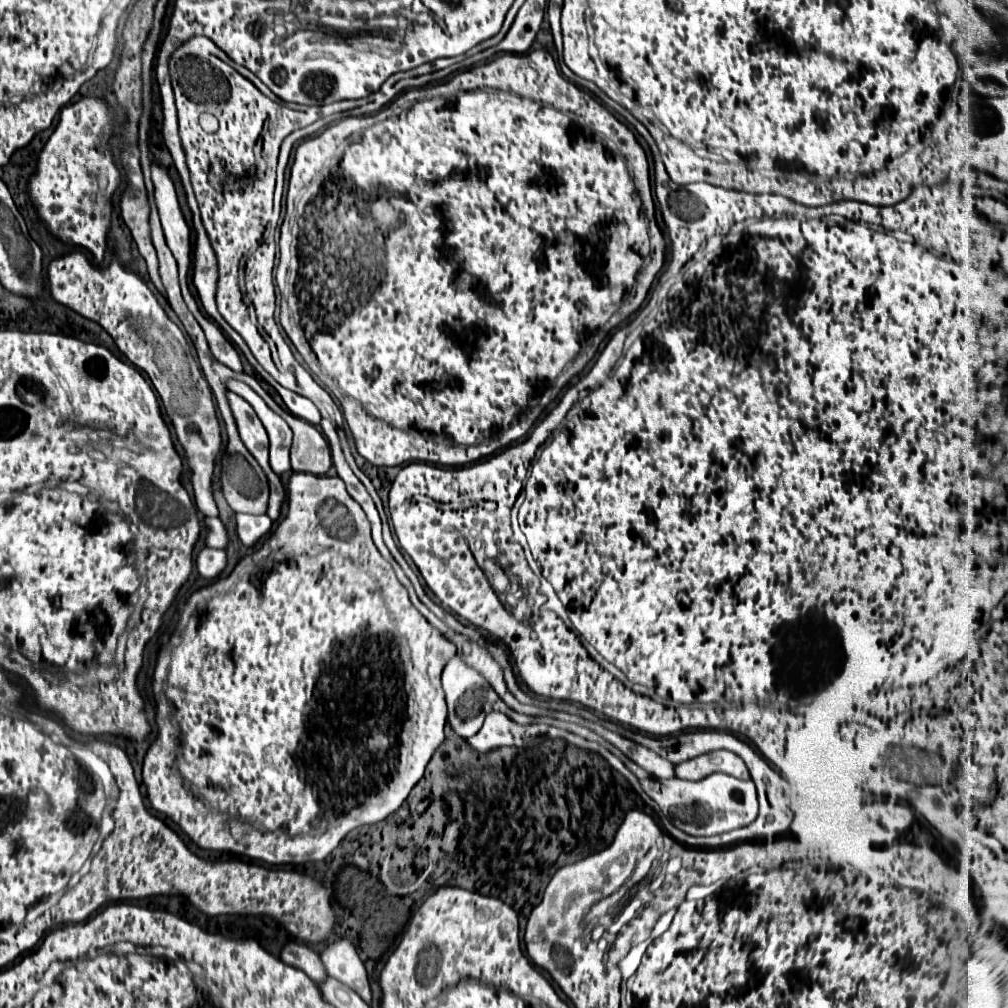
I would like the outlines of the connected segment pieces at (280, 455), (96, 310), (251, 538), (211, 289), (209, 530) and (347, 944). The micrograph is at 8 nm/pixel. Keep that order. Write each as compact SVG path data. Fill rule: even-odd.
M227 380L227 388L235 394L239 394L241 398L245 398L253 410L257 412L259 420L263 422L267 434L269 434L269 440L271 440L271 456L269 456L269 464L271 468L277 472L277 474L283 474L287 470L291 470L291 464L289 464L289 448L291 448L291 428L287 426L287 422L275 414L265 402L263 398L247 388L247 384L239 382L239 380Z
M69 252L49 264L47 280L49 294L55 302L101 324L129 362L147 372L191 468L195 506L203 516L217 516L217 506L211 494L211 474L215 456L221 448L219 422L211 389L179 326L169 320L147 284L135 272L125 270L117 258L111 258L109 264L103 266L95 264L81 252Z
M235 514L237 520L237 536L239 540L249 548L253 546L261 536L265 536L271 528L271 518L267 514Z
M195 226L195 250L193 250L193 284L197 288L199 300L205 308L205 312L221 326L225 328L225 320L219 316L215 308L215 284L217 284L217 260L215 252L211 248L211 242L207 240L207 234L203 232L203 226Z
M205 518L205 544L211 548L227 546L227 530L219 518Z
M339 938L339 940L331 942L319 956L321 956L321 962L329 976L333 976L339 982L343 982L345 986L353 988L367 1004L371 1002L367 970L363 966L361 958L357 956L357 950L351 940Z

